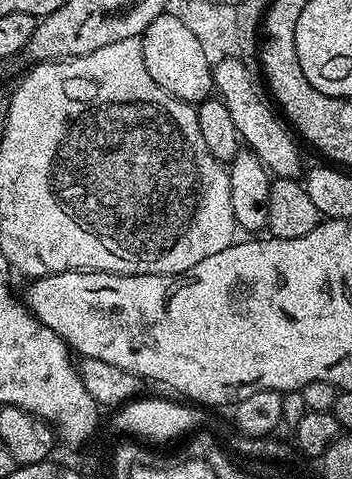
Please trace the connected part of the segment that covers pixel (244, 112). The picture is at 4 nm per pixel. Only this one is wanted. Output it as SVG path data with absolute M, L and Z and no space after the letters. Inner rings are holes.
M221 58L218 62L216 59L213 66L216 93L221 102L227 104L227 112L231 112L231 120L235 120L235 128L241 133L242 143L252 150L255 156L259 156L270 175L300 179L303 169L301 170L301 154L297 151L298 139L275 109L262 79L254 74L237 58Z

